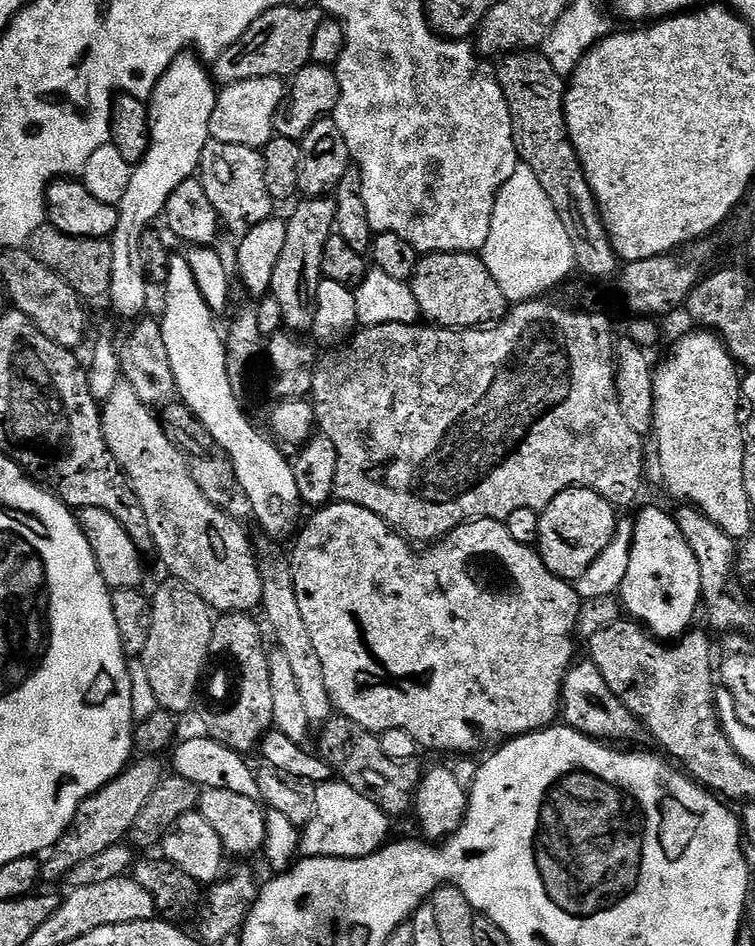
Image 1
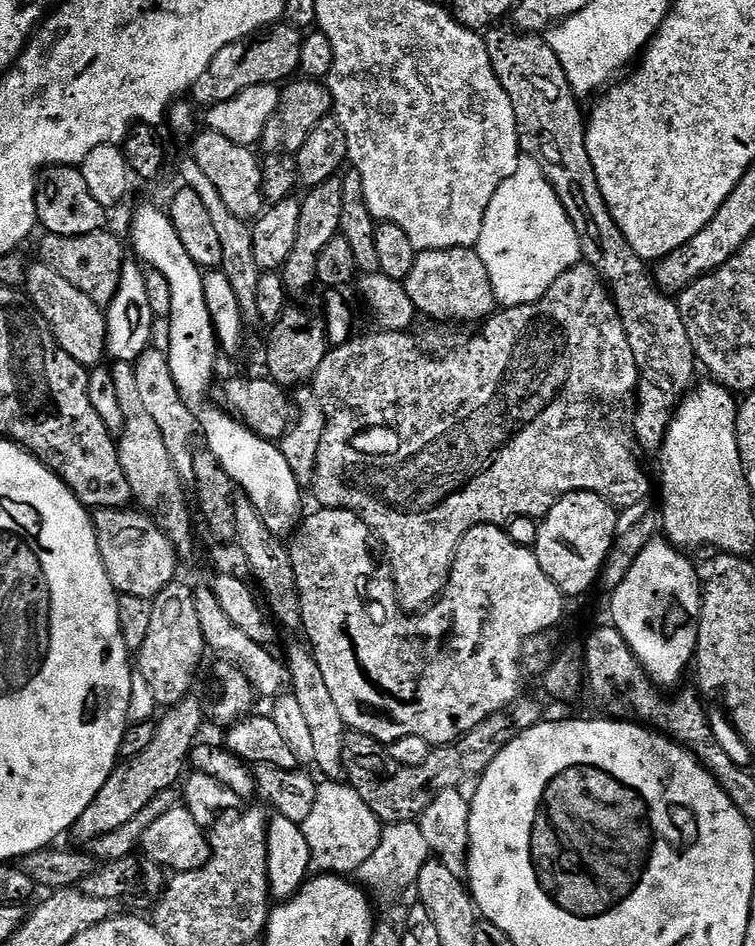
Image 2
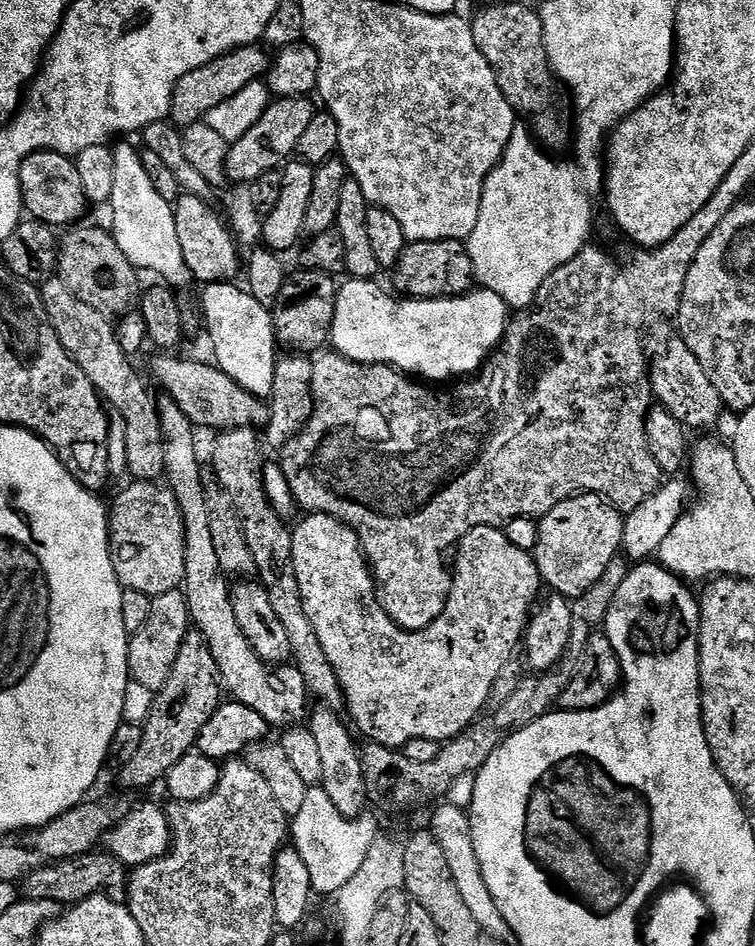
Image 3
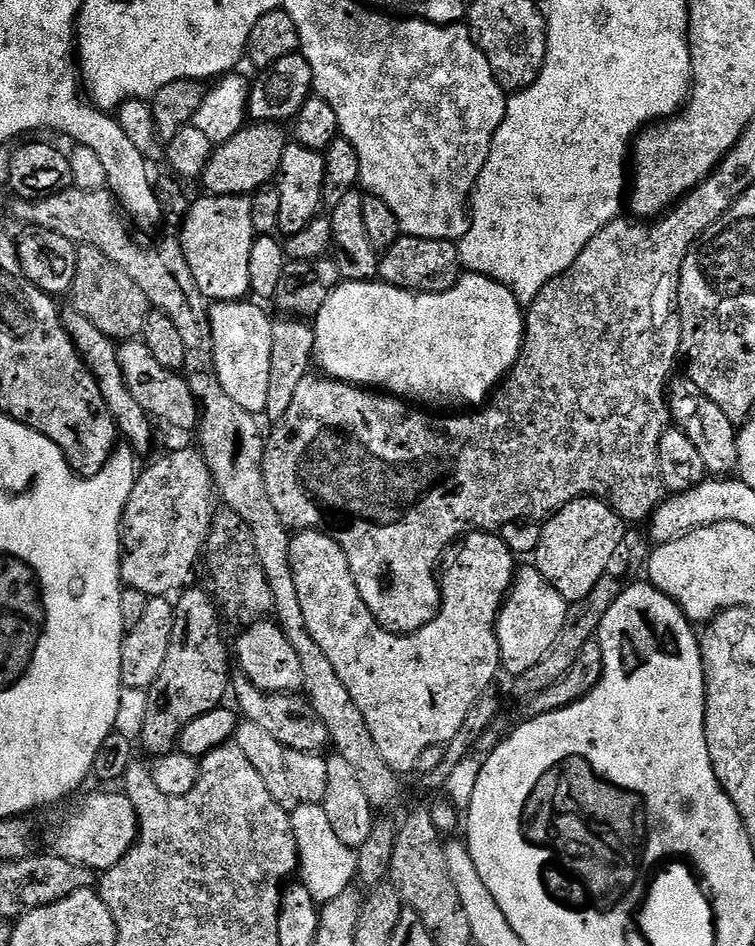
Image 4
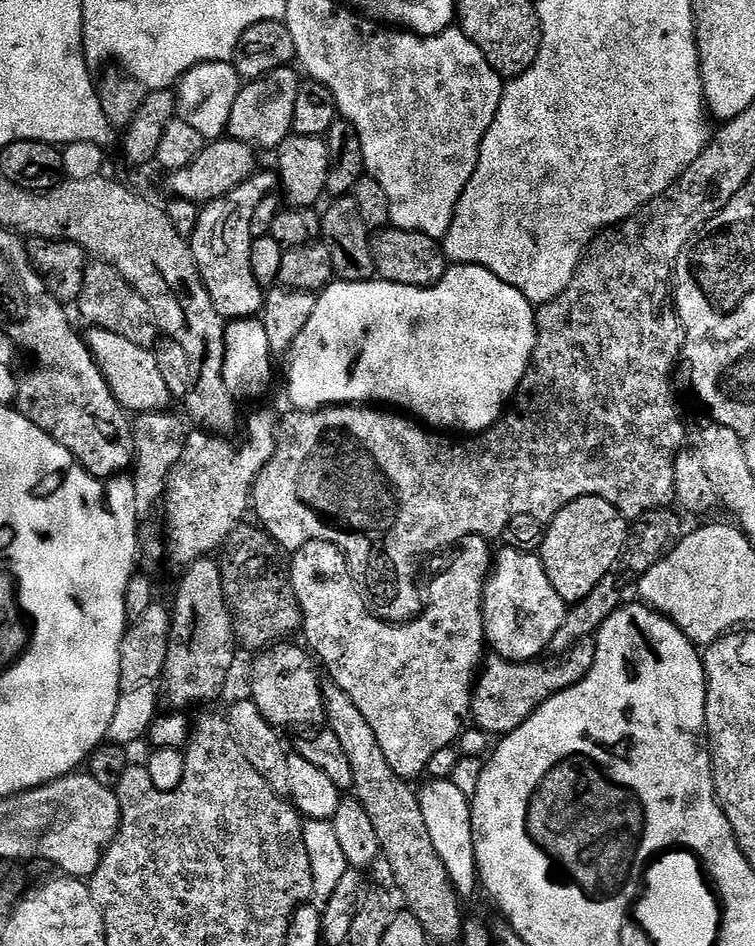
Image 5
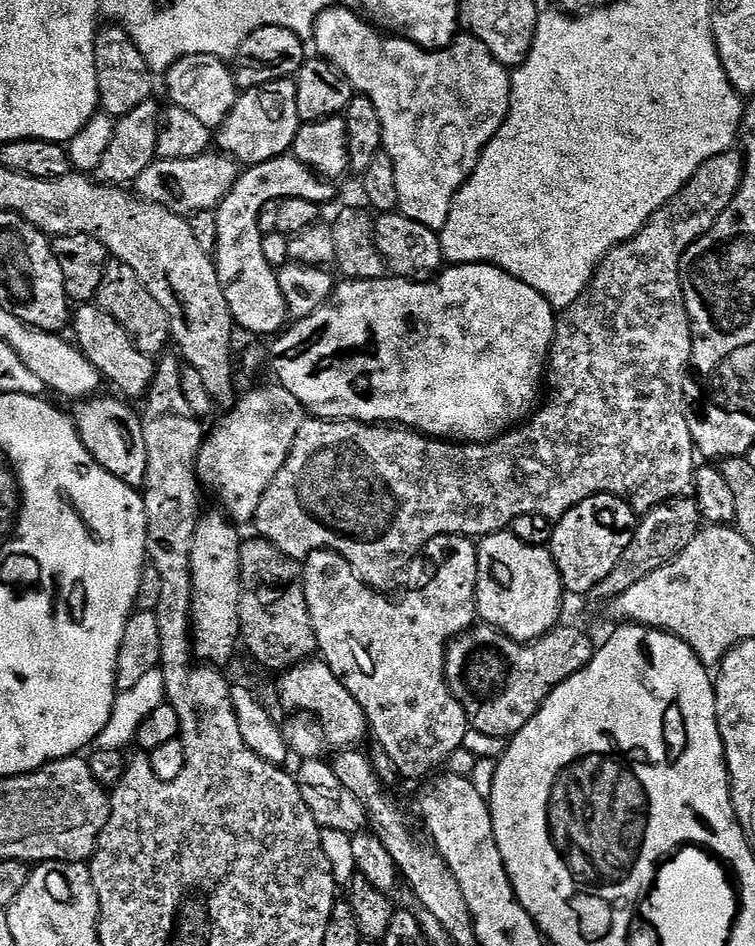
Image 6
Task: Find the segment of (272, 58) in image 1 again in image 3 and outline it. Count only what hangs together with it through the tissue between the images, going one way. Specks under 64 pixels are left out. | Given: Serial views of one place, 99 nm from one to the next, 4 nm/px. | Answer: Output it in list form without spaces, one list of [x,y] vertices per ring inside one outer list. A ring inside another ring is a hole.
[[[247,44],[245,48],[235,48],[225,56],[218,57],[214,62],[202,66],[198,70],[190,70],[186,78],[176,83],[172,95],[171,123],[180,130],[185,130],[191,124],[196,124],[207,117],[208,112],[216,106],[221,106],[228,98],[234,97],[240,90],[244,90],[248,83],[254,83],[267,77],[270,67],[270,56],[263,52],[263,47]]]

